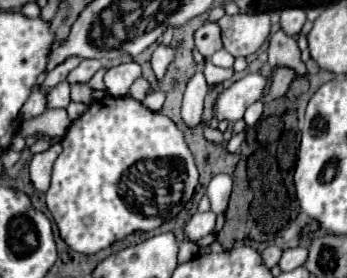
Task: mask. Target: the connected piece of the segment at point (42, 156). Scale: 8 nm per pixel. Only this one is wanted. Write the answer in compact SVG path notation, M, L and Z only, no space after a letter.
M54 143L48 151L34 155L34 159L30 161L30 179L32 179L32 185L38 191L42 191L42 193L46 193L50 189L52 165L54 165L56 157L60 155L60 151L62 151L60 143Z

